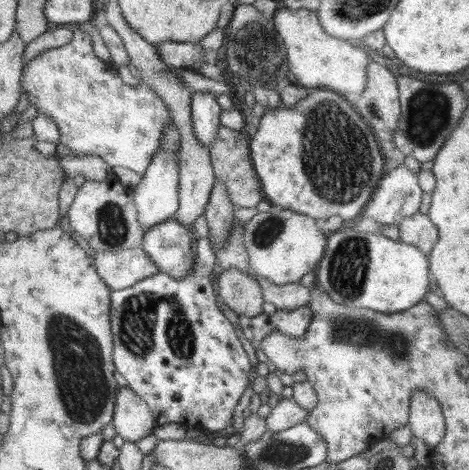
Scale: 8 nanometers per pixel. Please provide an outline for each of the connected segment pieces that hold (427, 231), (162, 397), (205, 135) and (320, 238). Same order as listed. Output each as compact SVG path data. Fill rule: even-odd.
M415 212L412 216L405 216L404 220L399 222L398 228L400 241L416 246L427 257L429 256L438 240L438 230L428 215Z
M197 237L197 243L200 248L195 255L195 265L184 280L170 278L159 270L154 276L140 280L130 288L110 293L112 360L115 370L126 379L127 386L149 406L156 425L177 422L213 432L232 424L234 408L248 386L253 357L239 331L216 305L217 296L212 289L210 273L216 267L217 260L211 241L208 237L200 237L200 240Z
M194 92L191 96L191 121L194 137L202 147L210 150L218 128L221 108L213 93Z
M276 205L267 212L257 213L243 227L243 245L252 274L276 286L299 283L304 275L316 268L326 250L327 233L316 227L316 220Z

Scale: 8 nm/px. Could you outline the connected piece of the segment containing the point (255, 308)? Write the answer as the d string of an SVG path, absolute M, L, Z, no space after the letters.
M237 268L221 271L218 278L218 294L230 310L250 318L263 312L262 289L258 282Z

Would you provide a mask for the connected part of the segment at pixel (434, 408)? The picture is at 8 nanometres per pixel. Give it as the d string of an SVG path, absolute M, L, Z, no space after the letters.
M426 391L412 393L407 424L414 436L424 440L430 449L445 438L445 418L437 400Z

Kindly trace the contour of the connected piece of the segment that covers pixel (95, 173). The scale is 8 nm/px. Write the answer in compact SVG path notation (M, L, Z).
M57 154L56 157L66 178L73 178L82 174L86 180L102 182L111 172L111 167L98 155L71 157L70 155Z

